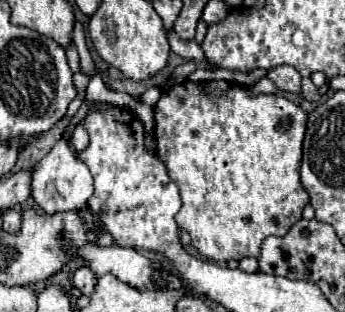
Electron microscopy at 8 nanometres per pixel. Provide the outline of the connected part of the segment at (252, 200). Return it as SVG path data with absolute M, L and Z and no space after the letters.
M213 79L209 83L183 81L163 91L153 111L155 153L163 159L183 199L175 221L191 235L193 247L203 257L215 263L259 257L265 237L283 237L301 219L309 195L299 181L301 145L307 123L307 113L299 105L281 95L253 95L251 87Z

